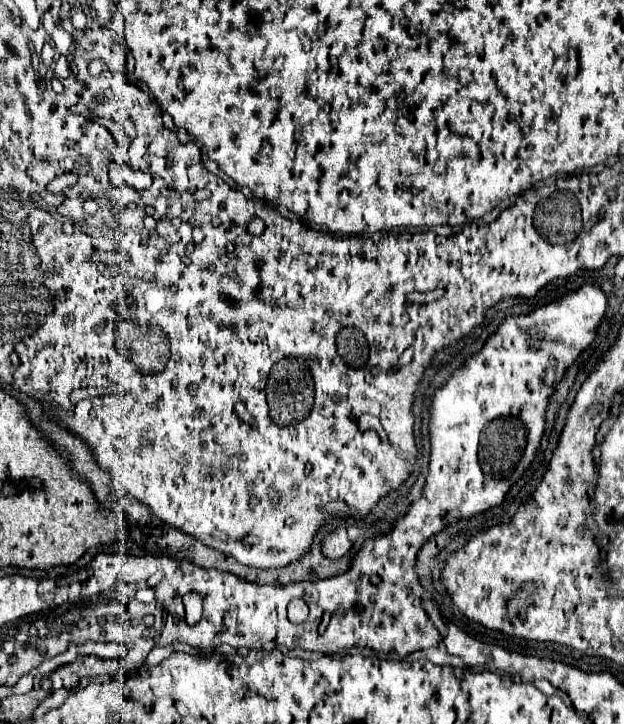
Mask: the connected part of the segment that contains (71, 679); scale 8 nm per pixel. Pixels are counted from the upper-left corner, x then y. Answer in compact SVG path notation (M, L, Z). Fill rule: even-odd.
M60 667L49 674L53 690L62 689L62 687L72 690L78 687L80 678L75 672L72 672L72 668Z

